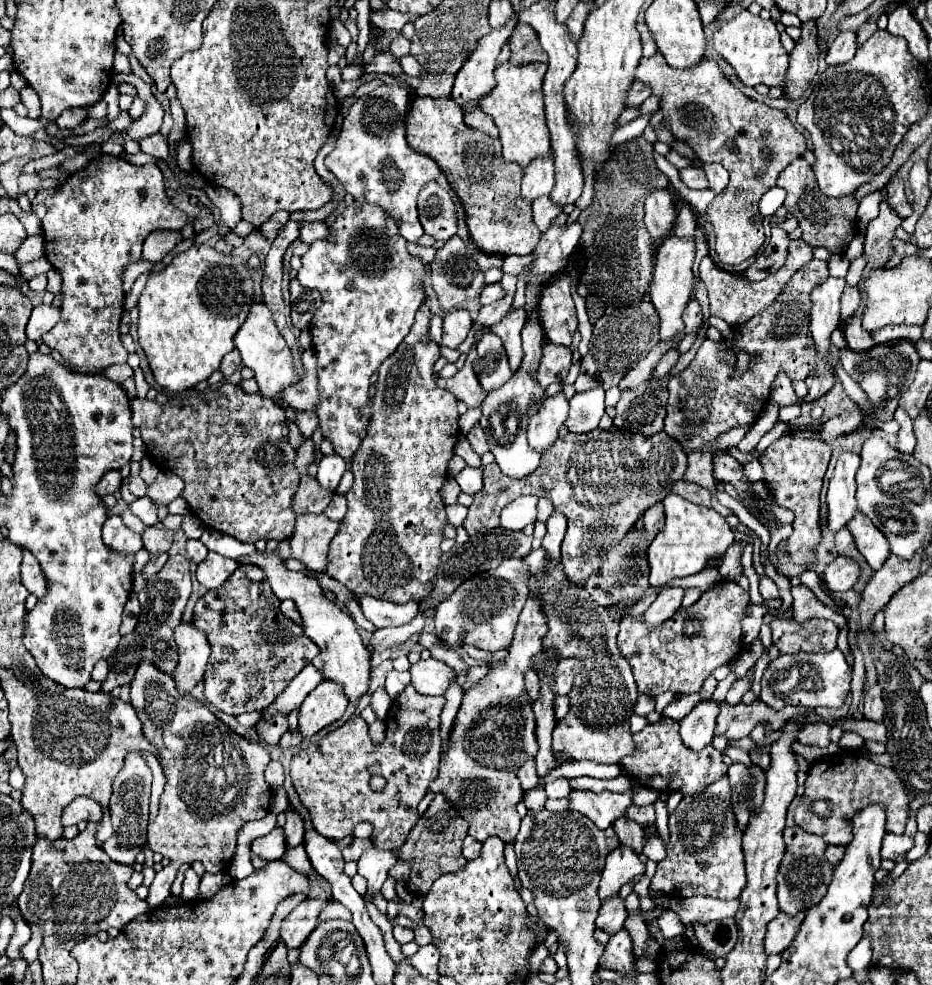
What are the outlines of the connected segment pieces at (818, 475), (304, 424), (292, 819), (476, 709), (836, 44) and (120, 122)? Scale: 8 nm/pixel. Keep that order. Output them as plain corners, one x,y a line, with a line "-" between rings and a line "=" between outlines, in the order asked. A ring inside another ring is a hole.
783,433
777,441
773,441
759,457
765,473
765,485
773,495
775,503
793,511
793,533
785,539
785,549
777,549
777,567
775,571
787,579
801,577
805,571
813,569
817,563
817,545
821,543
821,485
823,475
827,471
831,457
831,447
819,439
793,437
791,433
=
297,411
297,427
301,429
303,437
311,437
313,431
317,429
319,425
319,419
317,415
311,415
311,413
303,413
303,411
=
289,809
285,811
285,815
287,815
287,823
283,827
283,833
287,839
287,849
293,849
303,843
303,819
=
529,597
521,615
519,623
515,627
515,637
511,647
507,649
507,657
491,667
491,671
469,691
463,695
461,709
455,717
455,727
451,733
451,743
447,749
447,755
441,759
441,769
435,779
435,783
429,785
429,791
443,793
451,801
451,805
465,817
469,823
469,835
477,841
485,841
487,837
497,835
505,843
511,843
519,831
519,815
515,805
521,801
521,785
515,775
515,771
537,753
537,741
535,741
535,719
531,703
525,701
525,683
523,675
531,667
533,655
541,651
541,637
547,633
547,619
541,613
539,601
535,597
=
843,31
835,37
835,41
827,49
827,65
847,63
853,59
857,51
857,33
855,31
=
120,110
117,119
115,119
115,121
109,122
107,127
113,131
123,131
129,128
133,121
134,119
129,116
127,111

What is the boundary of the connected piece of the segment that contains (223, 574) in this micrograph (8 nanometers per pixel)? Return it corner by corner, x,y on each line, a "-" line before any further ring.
209,551
205,561
197,565
197,581
205,585
207,589
217,589
225,579
231,577
231,573
239,567
235,559
223,557
215,551

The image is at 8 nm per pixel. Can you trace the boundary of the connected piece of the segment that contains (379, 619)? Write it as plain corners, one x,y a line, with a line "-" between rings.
357,597
359,607
363,611
363,615
377,627
389,627
389,625
405,625
409,623
415,613
419,611
417,603
407,603
407,605
397,605
397,603
389,603
389,601
379,601
375,597

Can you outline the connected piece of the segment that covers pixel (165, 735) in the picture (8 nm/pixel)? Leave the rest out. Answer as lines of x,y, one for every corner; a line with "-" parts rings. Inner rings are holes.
143,661
131,681
131,705
143,723
143,735
155,745
167,779
159,813
147,825
149,847
171,859
149,887
147,903
159,907
171,895
171,883
183,863
201,861
209,873
229,867
239,829
269,811
271,787
263,771
271,759
261,743
237,735
193,695
181,695
175,681
151,663

